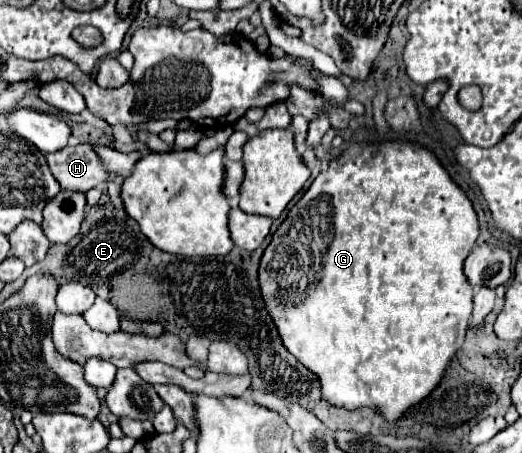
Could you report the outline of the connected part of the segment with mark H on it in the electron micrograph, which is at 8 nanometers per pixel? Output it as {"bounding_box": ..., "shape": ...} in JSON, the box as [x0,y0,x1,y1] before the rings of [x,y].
{"bounding_box":[45,144,107,192],"shape":[[[91,144],[67,146],[59,152],[49,152],[45,156],[61,188],[87,192],[107,180],[107,172],[99,164],[99,158],[95,156]]]}

